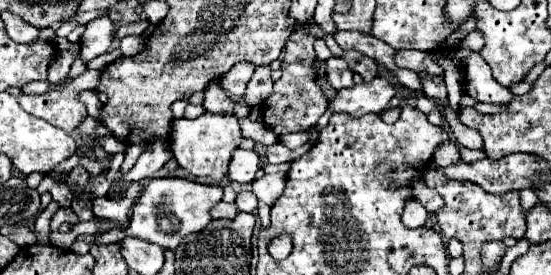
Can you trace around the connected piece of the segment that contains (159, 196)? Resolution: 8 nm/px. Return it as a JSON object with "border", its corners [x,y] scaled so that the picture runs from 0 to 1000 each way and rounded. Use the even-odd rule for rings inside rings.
{"border":[[[278,647],[267,676],[260,676],[260,698],[241,749],[234,836],[201,836],[176,851],[172,880],[201,887],[227,858],[252,858],[256,873],[270,873],[278,887],[289,887],[292,902],[318,909],[339,851],[361,844],[383,807],[379,764],[394,735],[401,735],[401,713],[405,713],[405,684],[397,676],[376,676],[332,647]]]}

